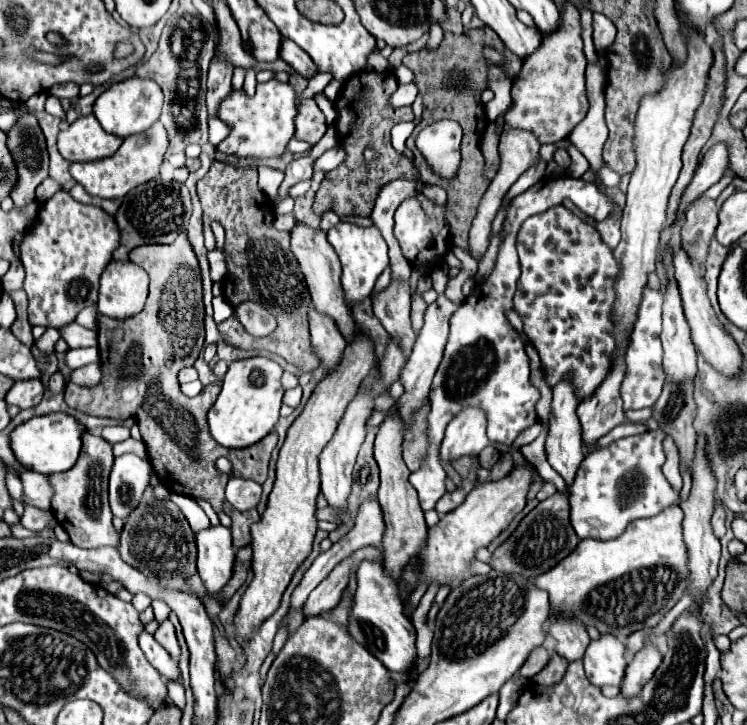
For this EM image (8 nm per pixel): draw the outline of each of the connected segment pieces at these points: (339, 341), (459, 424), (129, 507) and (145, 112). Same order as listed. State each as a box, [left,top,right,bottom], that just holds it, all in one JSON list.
[[308,307,346,373],[442,409,490,463],[110,453,152,521],[94,77,162,139]]

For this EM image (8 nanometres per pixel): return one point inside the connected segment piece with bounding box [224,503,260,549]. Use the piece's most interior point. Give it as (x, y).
(241, 522)

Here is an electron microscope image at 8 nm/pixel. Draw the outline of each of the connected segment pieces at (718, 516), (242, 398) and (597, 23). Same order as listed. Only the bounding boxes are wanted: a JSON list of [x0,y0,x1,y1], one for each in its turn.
[[712,505,726,537],[208,357,282,447],[592,13,616,53]]

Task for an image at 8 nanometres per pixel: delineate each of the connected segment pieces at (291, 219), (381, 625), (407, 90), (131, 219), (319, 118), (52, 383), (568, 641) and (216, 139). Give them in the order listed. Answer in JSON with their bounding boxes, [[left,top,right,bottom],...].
[[274,215,296,232],[348,559,416,675],[390,83,418,107],[114,181,190,261],[296,99,326,145],[46,371,66,393],[548,617,590,661],[208,117,230,147]]

